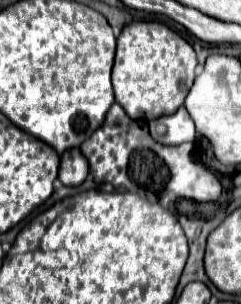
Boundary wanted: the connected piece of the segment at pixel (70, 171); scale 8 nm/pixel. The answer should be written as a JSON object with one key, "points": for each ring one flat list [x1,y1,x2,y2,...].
{"points":[[70,148,62,154,60,160,60,172,58,178,64,186,78,186,86,180,88,176,88,162,80,148]]}

